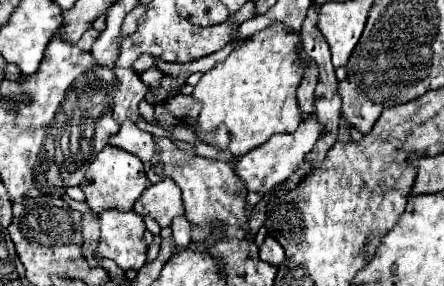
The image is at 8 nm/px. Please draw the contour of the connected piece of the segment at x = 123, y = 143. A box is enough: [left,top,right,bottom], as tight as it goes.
[108,122,156,162]

